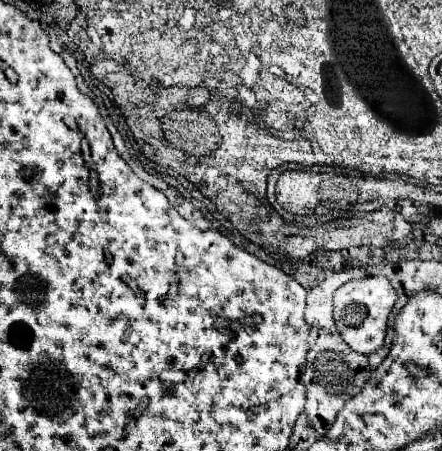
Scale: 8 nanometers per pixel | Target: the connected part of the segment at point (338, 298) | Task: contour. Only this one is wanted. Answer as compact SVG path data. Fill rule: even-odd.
M366 275L366 277L344 283L334 293L334 321L344 341L354 351L364 353L364 355L378 351L384 345L384 337L388 329L388 315L396 299L398 299L396 289L384 275Z

